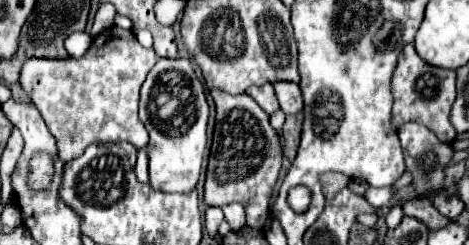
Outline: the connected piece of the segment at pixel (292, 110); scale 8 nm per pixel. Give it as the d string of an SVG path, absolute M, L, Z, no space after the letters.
M273 83L279 107L287 115L295 115L303 109L303 97L297 83Z

